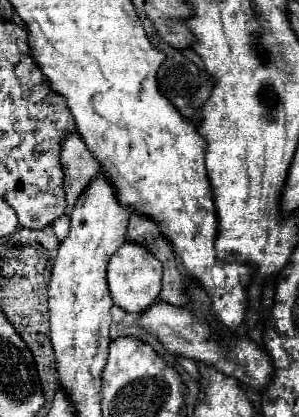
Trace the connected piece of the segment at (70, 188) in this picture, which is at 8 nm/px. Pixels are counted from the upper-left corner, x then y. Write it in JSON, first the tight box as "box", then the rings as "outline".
{"box":[61,134,101,216],"outline":[[[69,134],[61,150],[61,166],[65,172],[65,194],[67,194],[67,216],[71,214],[75,202],[89,186],[89,182],[99,174],[101,166],[95,156],[87,150],[79,134]]]}

